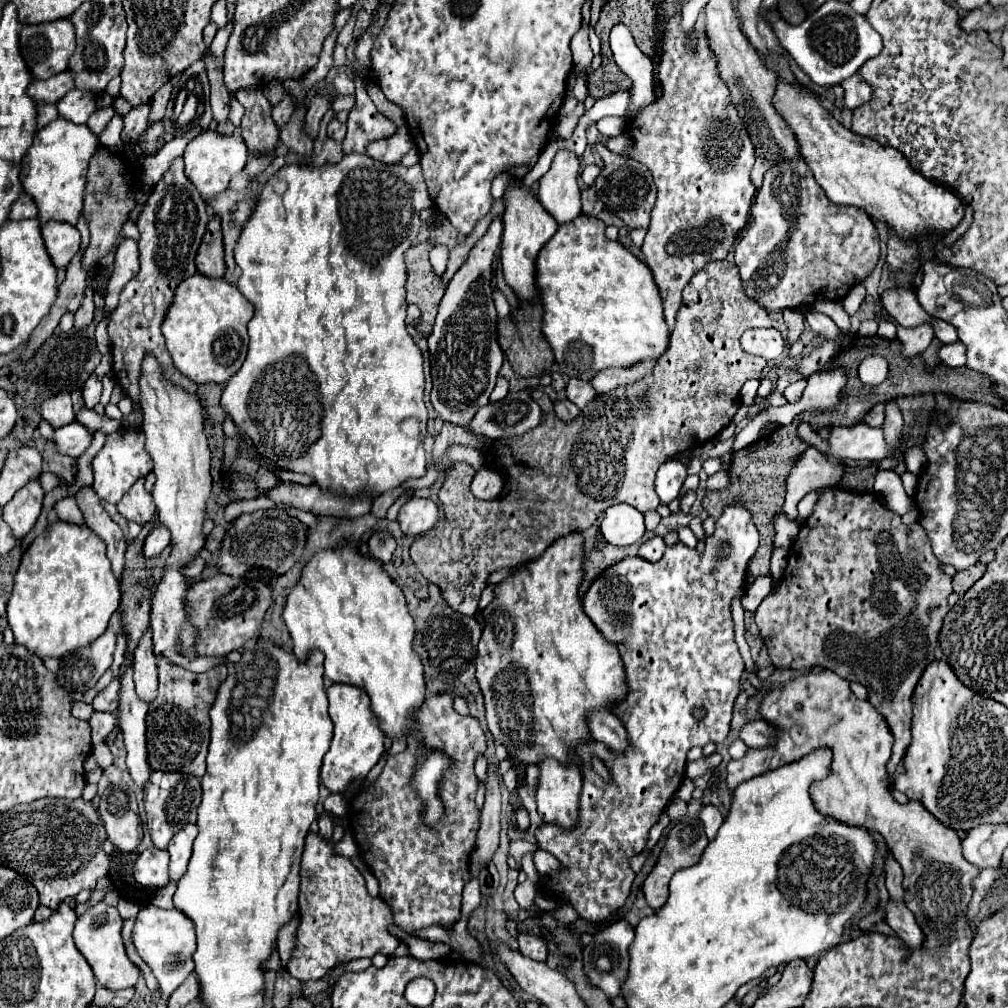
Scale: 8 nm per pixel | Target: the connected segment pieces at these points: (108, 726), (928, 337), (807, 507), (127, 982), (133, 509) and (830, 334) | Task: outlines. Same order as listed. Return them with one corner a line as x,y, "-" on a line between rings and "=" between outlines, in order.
95,712
91,718
89,718
89,724
91,724
91,738
93,738
93,744
101,744
105,742
105,738
113,732
115,728
115,716
109,714
109,712
=
929,324
917,328
901,328
897,330
897,338
901,342
901,356
915,358
919,356
933,340
933,328
=
809,492
801,502
799,502
799,516
797,516
797,522
805,522
805,518
809,518
813,506
815,506
815,500
817,500
817,492
=
101,900
95,906
91,906
83,916
77,918
75,930
73,930
75,946
79,948
79,952
89,962
95,980
109,990
133,988
137,978
139,978
139,968
125,954
125,946
123,946
123,940
121,940
121,926
123,926
123,920
121,920
117,908
107,906
=
137,480
129,488
129,492
117,502
117,510
127,520
135,520
139,524
145,524
153,518
153,514
155,514
153,496
143,488
143,480
=
807,312
805,320
807,320
807,324
811,326
811,330
815,334
819,334
827,340
835,340
835,338
841,336
841,330
835,326
835,322
829,316
821,314
821,312

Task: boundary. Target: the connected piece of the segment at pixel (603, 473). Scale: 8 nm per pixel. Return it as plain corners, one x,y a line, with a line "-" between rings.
729,260
709,262
683,290
677,322
669,336
669,350
665,350
657,360
653,372
639,378
639,382
633,382
633,386
621,386
619,390
613,390
613,394
599,394
573,422
565,424
557,414
553,414
553,402
545,392
539,392
539,388
525,388
541,406
541,424
525,432
521,438
499,438
491,440
487,446
473,438
473,434
467,434
461,426
443,422
443,428
435,436
431,462
441,464
447,448
453,444
475,448
487,456
505,482
495,500
479,500
469,490
469,482
477,472
473,466
467,462
453,462
445,470
445,480
437,494
445,518
427,534
417,536
411,544
411,558
419,572
439,586
445,602
453,610
465,616
475,616
485,580
497,568
515,568
525,560
539,558
541,550
545,550
555,538
569,530
587,530
597,520
599,512
605,512
613,504
625,502
635,506
639,512
655,510
659,506
659,498
653,490
653,480
659,466
675,458
679,452
715,438
733,420
741,406
741,386
749,378
761,378
767,360
745,354
739,344
741,334
749,328
771,328
769,314
755,300
745,296
735,264

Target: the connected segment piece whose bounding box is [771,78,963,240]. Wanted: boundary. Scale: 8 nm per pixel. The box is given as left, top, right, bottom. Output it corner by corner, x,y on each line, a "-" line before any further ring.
779,78
771,104
795,134
799,154
831,202
865,210
873,220
887,222
895,228
903,240
911,240
923,230
949,232
961,222
963,204
949,188
923,178
917,170
911,170
899,150
849,132
849,128
841,126
829,110
821,106
809,88

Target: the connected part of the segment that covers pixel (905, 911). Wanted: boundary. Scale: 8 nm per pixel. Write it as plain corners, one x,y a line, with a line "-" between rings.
889,900
885,906
885,922
895,930
895,934
909,944
909,948
921,946
923,934
921,928
915,922
915,916
909,912
909,908
897,900

